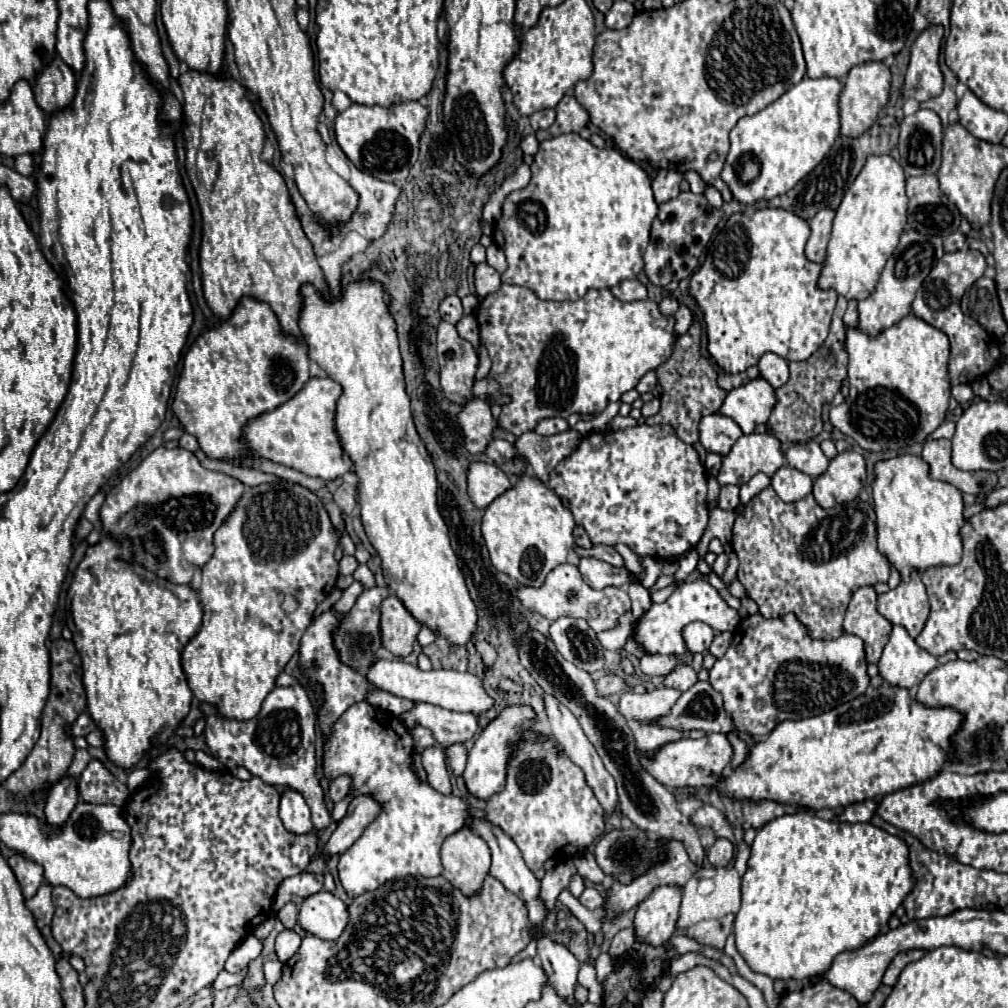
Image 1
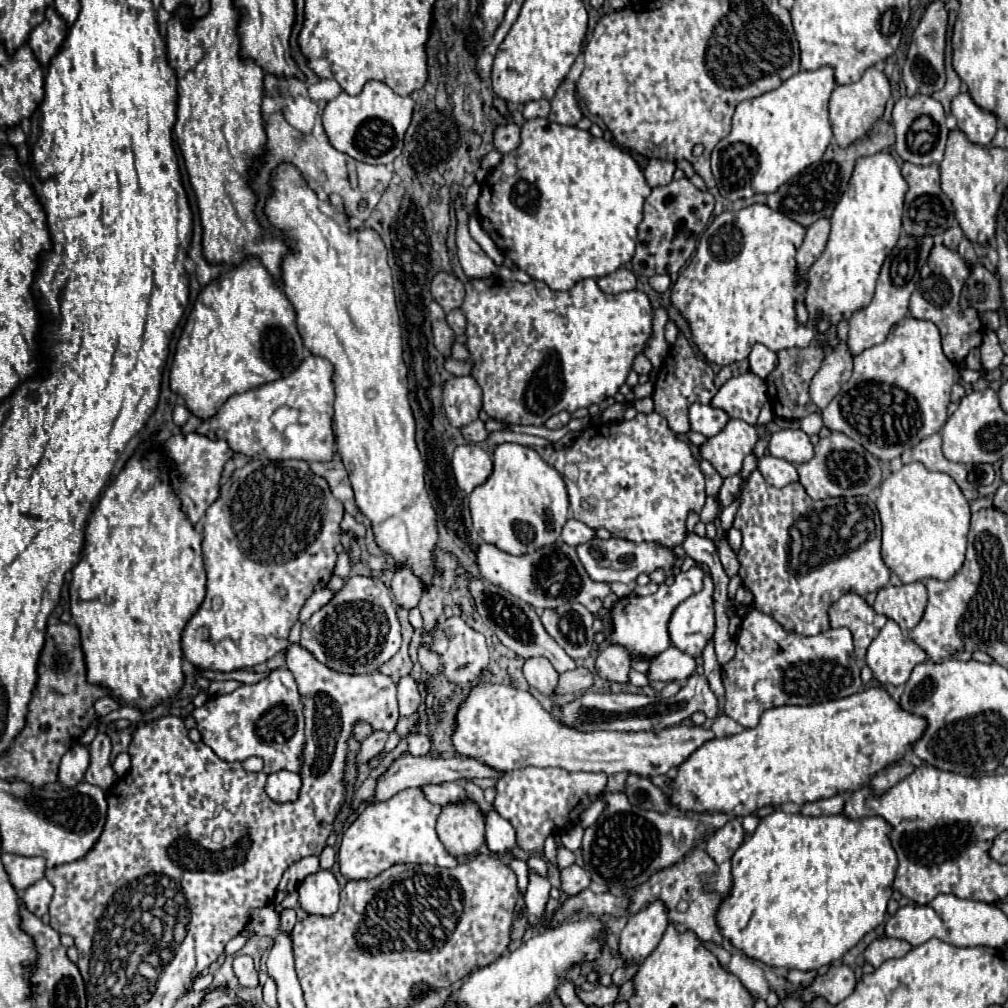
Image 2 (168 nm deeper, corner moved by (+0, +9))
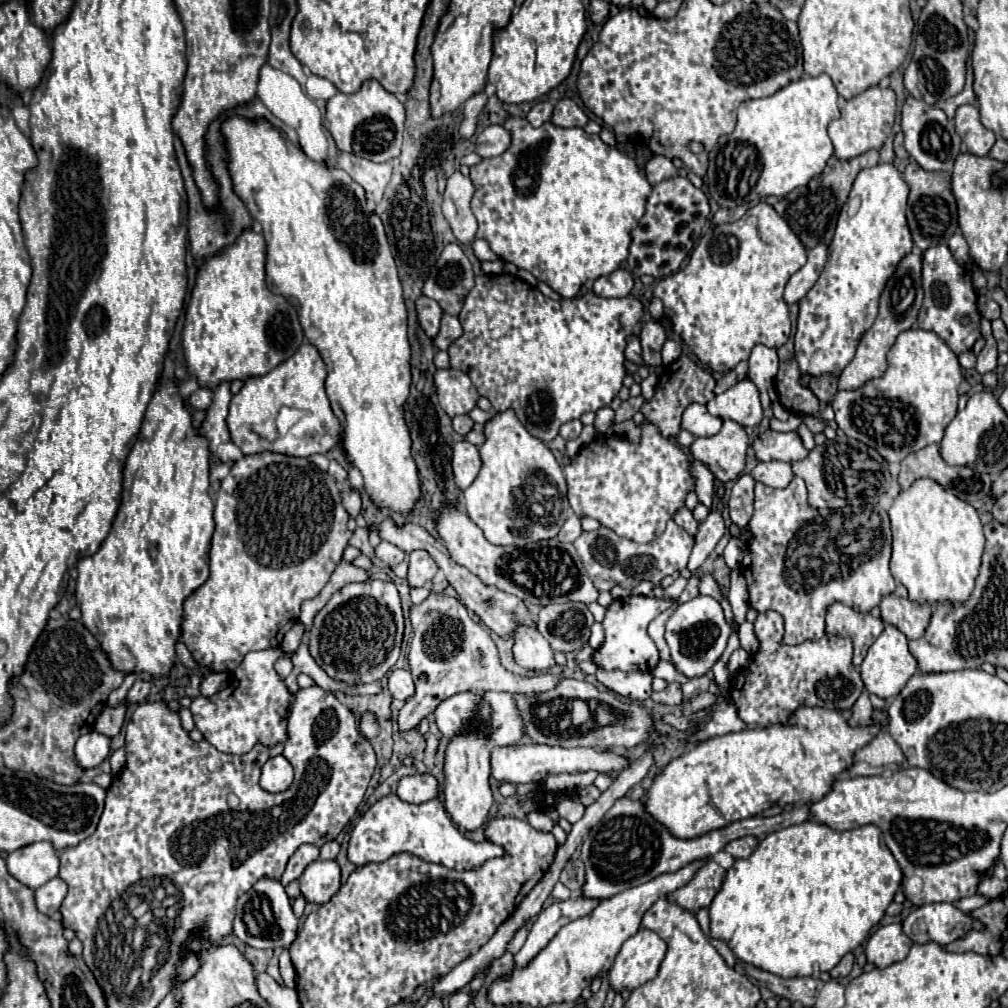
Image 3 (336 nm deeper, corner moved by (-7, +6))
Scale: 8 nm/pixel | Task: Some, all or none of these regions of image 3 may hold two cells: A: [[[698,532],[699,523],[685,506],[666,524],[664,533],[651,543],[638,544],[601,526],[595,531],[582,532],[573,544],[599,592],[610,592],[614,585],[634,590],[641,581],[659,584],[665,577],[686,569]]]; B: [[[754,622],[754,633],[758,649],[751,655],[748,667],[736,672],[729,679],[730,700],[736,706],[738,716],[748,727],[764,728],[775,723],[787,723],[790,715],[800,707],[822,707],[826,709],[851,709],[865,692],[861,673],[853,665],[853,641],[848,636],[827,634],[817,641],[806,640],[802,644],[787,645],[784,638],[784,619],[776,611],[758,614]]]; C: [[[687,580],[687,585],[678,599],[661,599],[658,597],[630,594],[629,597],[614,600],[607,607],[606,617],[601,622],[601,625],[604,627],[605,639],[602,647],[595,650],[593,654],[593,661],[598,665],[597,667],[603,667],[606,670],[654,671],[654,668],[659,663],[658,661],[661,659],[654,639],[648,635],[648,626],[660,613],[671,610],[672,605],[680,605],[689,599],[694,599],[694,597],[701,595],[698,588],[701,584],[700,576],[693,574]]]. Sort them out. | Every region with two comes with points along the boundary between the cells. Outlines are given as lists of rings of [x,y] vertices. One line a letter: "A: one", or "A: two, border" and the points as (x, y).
A: two, border (672, 520), (683, 528), (694, 537)
B: one
C: one

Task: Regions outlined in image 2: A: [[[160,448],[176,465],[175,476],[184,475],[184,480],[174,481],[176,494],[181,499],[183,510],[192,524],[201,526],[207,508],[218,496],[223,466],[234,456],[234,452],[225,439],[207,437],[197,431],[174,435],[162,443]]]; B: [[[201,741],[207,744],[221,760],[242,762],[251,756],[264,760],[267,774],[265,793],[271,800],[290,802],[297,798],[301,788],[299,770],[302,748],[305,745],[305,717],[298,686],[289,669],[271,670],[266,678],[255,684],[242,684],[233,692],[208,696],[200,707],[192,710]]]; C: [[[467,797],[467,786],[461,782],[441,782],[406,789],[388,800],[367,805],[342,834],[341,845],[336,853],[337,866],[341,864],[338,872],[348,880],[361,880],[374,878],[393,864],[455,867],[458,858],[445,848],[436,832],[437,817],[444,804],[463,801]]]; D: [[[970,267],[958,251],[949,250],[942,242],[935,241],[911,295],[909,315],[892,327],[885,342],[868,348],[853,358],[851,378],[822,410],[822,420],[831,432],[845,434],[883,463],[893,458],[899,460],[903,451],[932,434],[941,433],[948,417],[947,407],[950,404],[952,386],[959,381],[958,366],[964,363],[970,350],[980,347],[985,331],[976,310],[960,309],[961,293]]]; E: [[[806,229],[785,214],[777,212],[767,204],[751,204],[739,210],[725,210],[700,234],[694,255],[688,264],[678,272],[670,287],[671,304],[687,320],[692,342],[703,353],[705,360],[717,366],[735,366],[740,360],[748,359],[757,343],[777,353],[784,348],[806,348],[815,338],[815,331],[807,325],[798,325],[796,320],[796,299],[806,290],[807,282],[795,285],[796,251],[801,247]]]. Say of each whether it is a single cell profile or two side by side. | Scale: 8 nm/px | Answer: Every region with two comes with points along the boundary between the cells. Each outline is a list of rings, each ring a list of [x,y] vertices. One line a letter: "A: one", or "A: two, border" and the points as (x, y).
A: one
B: two, border (297, 773), (282, 768), (267, 774)
C: two, border (419, 788), (419, 791), (430, 802), (438, 803), (441, 807)
D: two, border (909, 314), (918, 319), (930, 321), (938, 329), (942, 352), (957, 367)
E: one

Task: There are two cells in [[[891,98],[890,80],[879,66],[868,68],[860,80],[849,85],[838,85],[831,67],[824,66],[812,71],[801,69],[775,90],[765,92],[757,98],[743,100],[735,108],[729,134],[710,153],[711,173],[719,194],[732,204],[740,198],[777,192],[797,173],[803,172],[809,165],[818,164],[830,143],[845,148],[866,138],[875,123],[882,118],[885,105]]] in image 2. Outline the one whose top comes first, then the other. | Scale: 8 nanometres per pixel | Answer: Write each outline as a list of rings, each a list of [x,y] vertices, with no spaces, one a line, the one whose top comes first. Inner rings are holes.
[[[830,66],[808,71],[801,69],[775,88],[737,104],[732,116],[729,134],[717,143],[710,153],[710,168],[719,194],[730,204],[737,199],[751,198],[757,194],[772,194],[783,184],[792,180],[797,173],[803,172],[809,165],[818,164],[823,154],[834,141],[829,122],[829,99],[838,84]]]
[[[879,66],[868,68],[860,80],[849,85],[837,85],[829,99],[829,122],[834,143],[845,148],[867,137],[868,132],[885,112],[887,101],[892,98],[890,80]]]

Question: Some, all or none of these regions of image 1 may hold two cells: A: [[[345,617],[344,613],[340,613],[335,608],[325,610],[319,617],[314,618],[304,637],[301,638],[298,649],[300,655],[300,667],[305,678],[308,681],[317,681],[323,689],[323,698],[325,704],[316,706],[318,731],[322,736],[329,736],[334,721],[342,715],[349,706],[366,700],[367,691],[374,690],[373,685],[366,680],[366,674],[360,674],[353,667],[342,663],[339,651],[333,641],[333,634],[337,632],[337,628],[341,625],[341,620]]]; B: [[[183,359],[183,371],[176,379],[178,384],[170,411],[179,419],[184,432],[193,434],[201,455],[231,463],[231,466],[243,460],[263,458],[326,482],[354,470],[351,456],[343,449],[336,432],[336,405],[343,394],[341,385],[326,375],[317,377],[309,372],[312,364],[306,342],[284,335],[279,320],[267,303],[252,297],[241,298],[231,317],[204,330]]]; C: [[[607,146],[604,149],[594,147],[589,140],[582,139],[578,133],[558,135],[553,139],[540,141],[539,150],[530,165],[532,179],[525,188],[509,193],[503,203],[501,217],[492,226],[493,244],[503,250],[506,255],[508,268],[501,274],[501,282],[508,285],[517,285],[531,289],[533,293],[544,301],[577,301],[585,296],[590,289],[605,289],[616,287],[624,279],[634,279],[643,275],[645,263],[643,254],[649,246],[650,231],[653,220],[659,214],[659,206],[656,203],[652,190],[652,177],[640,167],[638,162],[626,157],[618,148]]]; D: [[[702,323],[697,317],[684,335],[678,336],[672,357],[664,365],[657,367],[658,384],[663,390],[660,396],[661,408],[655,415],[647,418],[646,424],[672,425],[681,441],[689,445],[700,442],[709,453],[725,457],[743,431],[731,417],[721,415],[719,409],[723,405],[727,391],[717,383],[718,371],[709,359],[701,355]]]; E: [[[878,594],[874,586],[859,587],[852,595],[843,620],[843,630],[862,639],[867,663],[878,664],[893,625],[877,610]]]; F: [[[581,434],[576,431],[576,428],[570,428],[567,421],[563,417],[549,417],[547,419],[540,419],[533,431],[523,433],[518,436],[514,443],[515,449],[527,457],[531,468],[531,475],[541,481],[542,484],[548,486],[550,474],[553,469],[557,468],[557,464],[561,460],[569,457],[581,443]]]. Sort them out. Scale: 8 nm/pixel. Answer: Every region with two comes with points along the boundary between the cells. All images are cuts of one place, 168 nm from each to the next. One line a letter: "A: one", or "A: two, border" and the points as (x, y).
A: one
B: two, border (313, 374), (293, 396), (273, 410), (263, 412), (244, 428), (244, 440), (258, 457)
C: one
D: two, border (717, 412), (707, 414), (699, 422), (699, 441)
E: one
F: two, border (569, 428), (548, 435), (541, 435), (532, 431)

